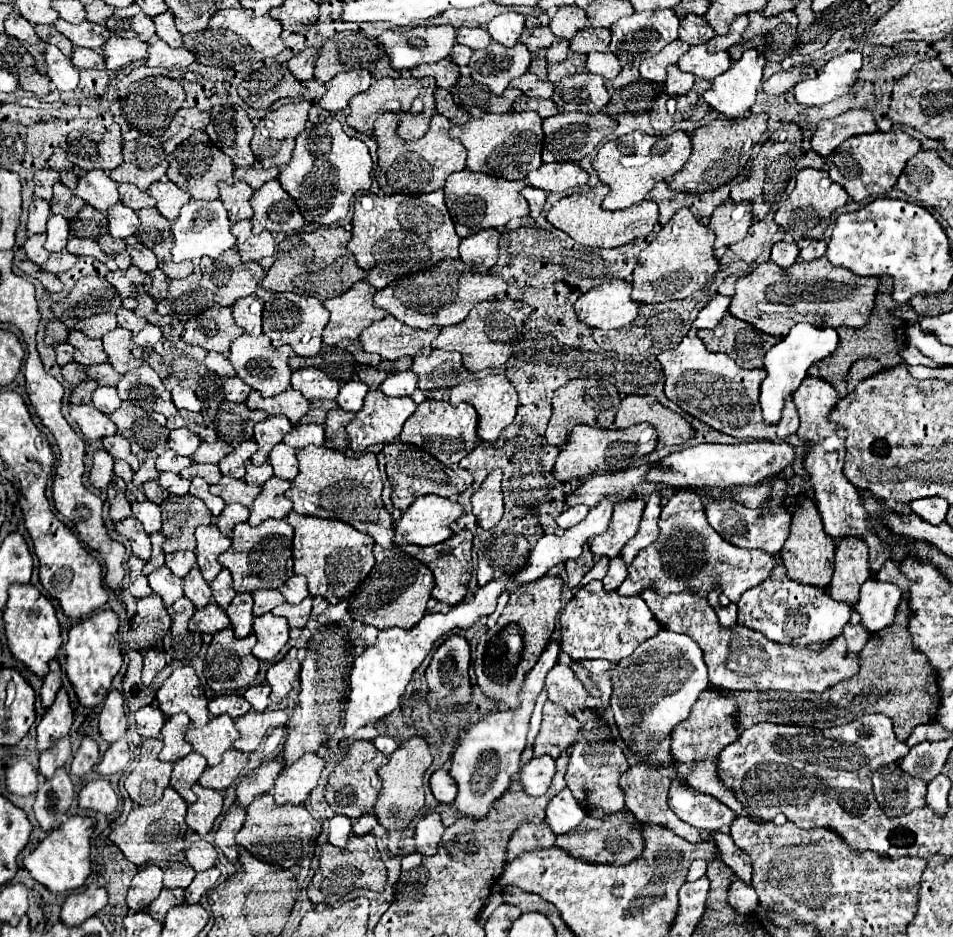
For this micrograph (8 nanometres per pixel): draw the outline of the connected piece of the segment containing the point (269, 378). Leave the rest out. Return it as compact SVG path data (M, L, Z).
M242 335L236 341L230 343L230 363L236 369L236 377L240 377L244 383L248 383L252 389L260 391L266 397L274 397L280 395L282 391L288 389L290 385L290 367L288 367L288 357L290 357L292 349L288 345L282 347L272 347L270 339L266 335L260 337L250 337L250 335Z

